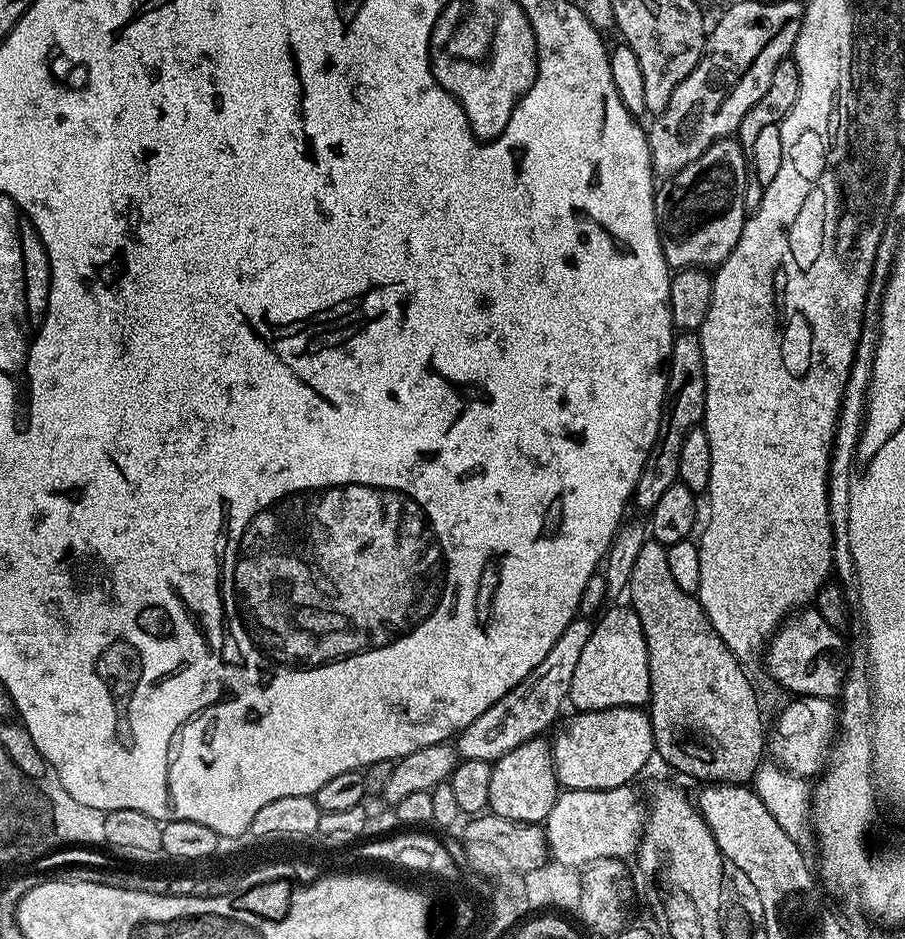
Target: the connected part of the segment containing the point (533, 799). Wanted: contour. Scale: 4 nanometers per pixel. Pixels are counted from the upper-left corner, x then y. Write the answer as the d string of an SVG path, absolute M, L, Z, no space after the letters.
M547 739L522 742L500 760L492 764L490 774L490 802L494 815L514 819L520 823L539 824L550 814L558 795L556 771L552 765L552 746Z

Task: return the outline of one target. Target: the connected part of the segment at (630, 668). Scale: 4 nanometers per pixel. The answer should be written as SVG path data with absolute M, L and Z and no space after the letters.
M630 606L610 608L593 623L592 633L579 655L574 678L570 681L567 699L573 704L576 712L597 712L607 708L639 708L647 705L650 700L650 662L642 622Z

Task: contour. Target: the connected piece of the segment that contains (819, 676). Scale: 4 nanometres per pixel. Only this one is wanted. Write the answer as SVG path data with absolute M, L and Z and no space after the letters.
M805 606L792 613L784 623L772 633L763 653L762 661L768 672L797 697L826 696L836 698L841 695L841 687L846 677L846 660L840 657L844 648L841 633L814 606Z

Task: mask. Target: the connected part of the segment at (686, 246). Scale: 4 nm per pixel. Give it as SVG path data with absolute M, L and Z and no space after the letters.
M739 139L714 142L690 166L671 177L668 192L656 193L656 225L669 269L712 270L734 250L744 229L744 197L750 191L750 160Z

